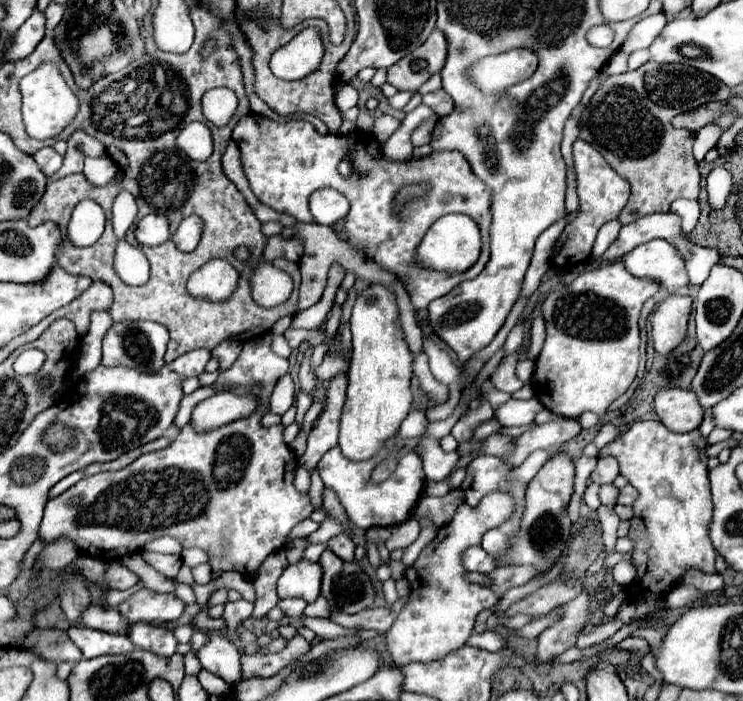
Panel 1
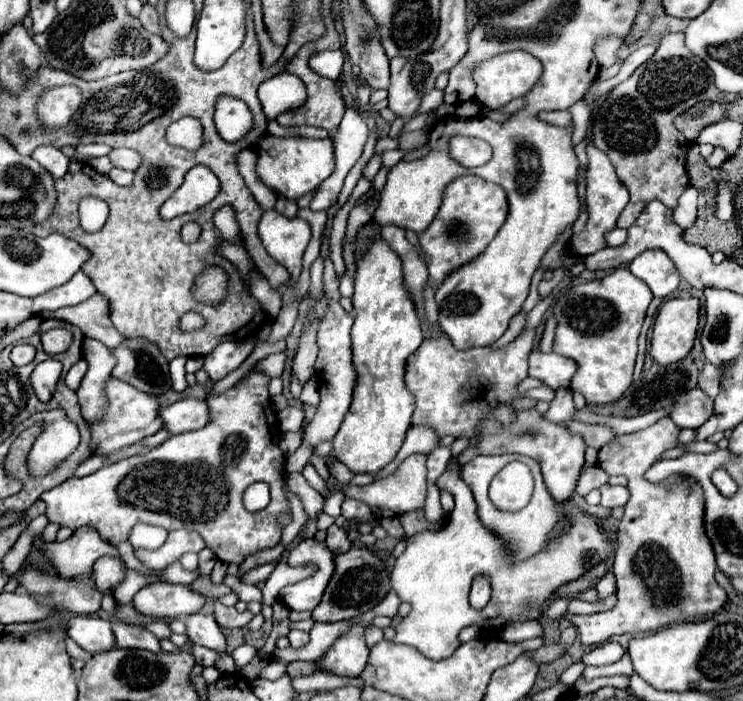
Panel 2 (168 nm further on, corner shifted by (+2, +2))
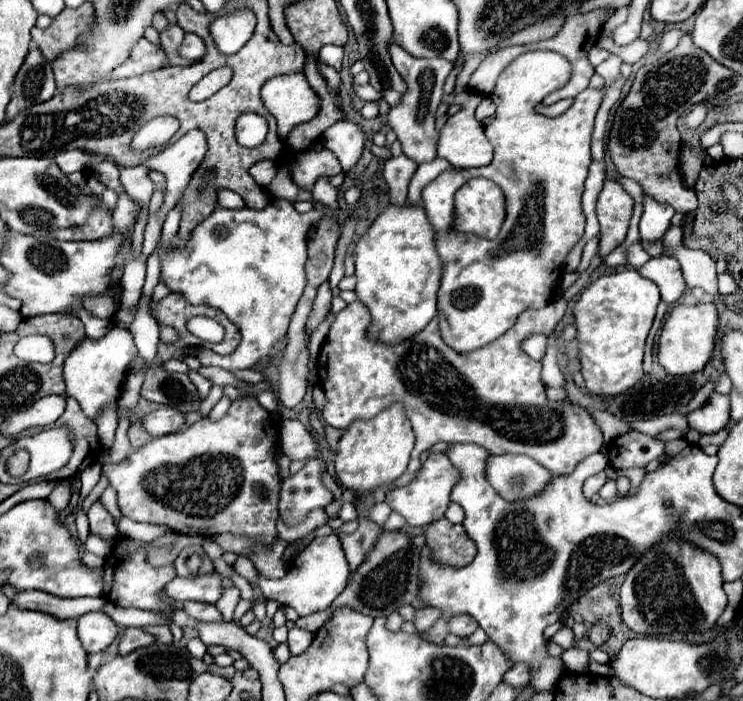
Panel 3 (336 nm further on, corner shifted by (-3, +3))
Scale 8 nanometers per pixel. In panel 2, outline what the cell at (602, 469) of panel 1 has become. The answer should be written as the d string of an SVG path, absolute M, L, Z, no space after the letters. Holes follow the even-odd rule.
M595 464L595 466L587 468L587 470L581 474L575 492L581 494L581 496L587 496L593 488L601 488L603 484L607 484L607 478L609 478L609 476L603 472L603 468L599 468L599 466Z

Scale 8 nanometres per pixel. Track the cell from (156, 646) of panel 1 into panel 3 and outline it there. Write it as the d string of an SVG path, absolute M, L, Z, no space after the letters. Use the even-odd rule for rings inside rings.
M126 627L120 635L120 641L118 641L118 653L120 655L128 655L132 653L134 649L140 649L140 647L148 647L150 643L154 643L154 637L144 633L142 629L136 629L136 627Z

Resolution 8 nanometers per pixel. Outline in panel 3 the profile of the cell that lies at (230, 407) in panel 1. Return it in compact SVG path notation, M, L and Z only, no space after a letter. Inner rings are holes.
M160 407L160 409L144 415L140 419L140 423L146 429L146 433L150 433L152 437L176 433L184 427L184 413L180 413L174 407Z

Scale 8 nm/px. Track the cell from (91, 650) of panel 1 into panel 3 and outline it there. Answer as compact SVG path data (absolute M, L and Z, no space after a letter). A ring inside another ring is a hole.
M86 613L78 619L78 637L88 653L104 651L118 635L118 625L106 613Z

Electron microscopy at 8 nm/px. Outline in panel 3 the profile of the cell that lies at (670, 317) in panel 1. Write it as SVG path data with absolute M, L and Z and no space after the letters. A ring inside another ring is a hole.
M700 303L694 307L676 305L668 315L660 343L658 343L658 363L666 369L668 375L690 375L710 361L718 333L718 311L714 303Z

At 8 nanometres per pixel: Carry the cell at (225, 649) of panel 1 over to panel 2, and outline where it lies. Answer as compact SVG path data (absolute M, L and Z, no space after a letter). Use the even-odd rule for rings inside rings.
M211 612L191 614L185 618L185 624L187 624L187 636L193 644L215 650L217 654L225 652L227 640L225 640L225 636L223 636L223 632Z

